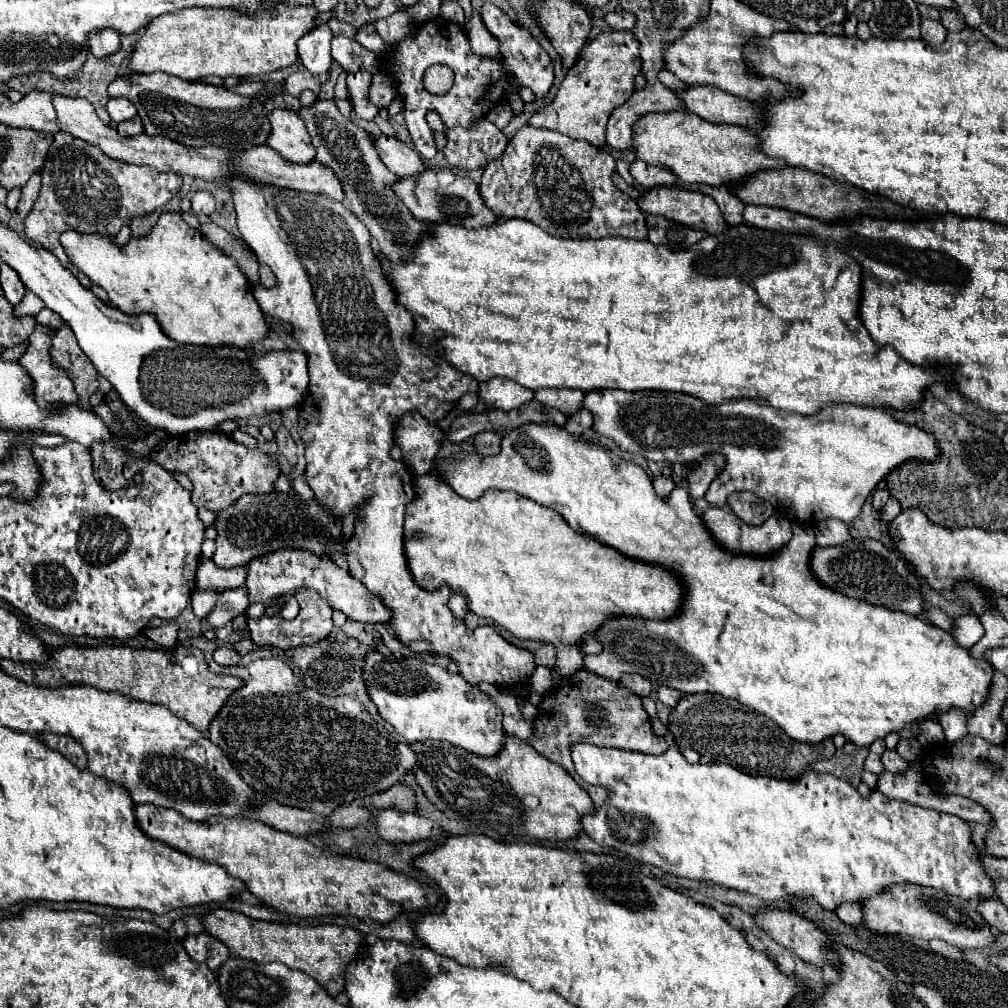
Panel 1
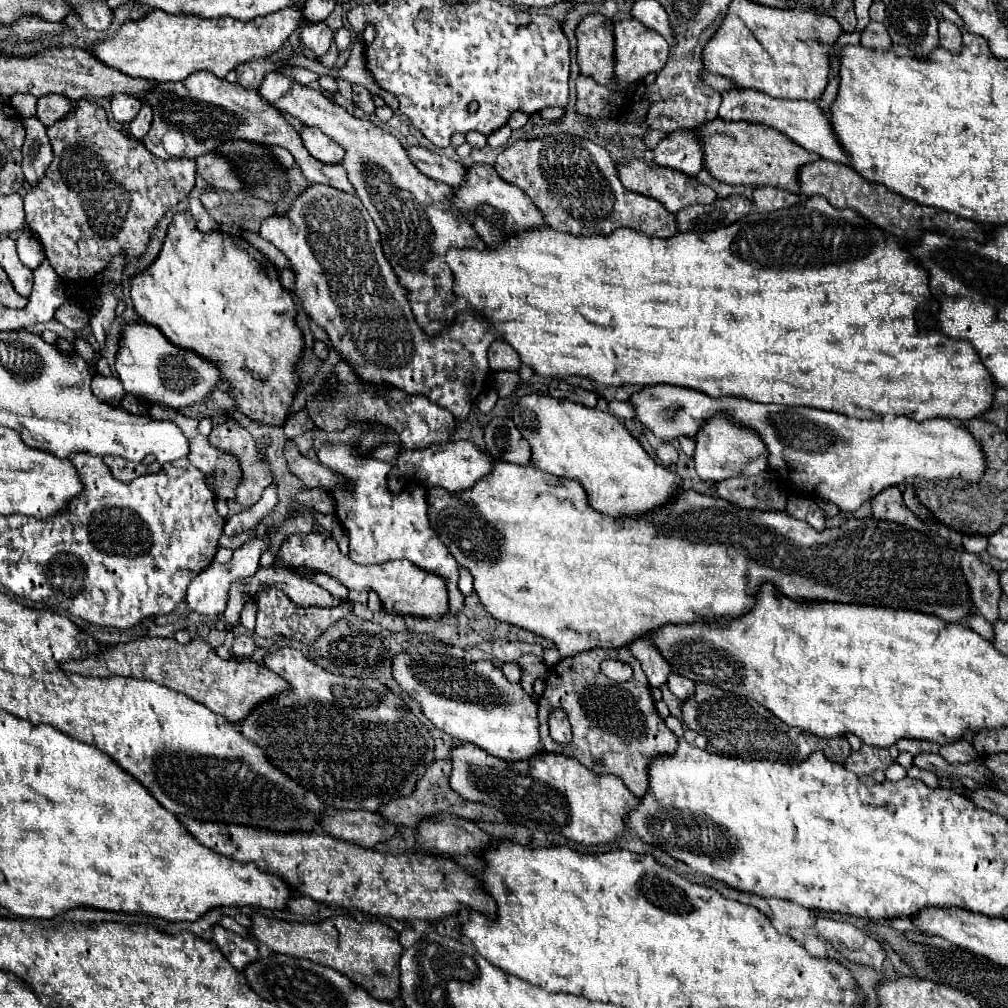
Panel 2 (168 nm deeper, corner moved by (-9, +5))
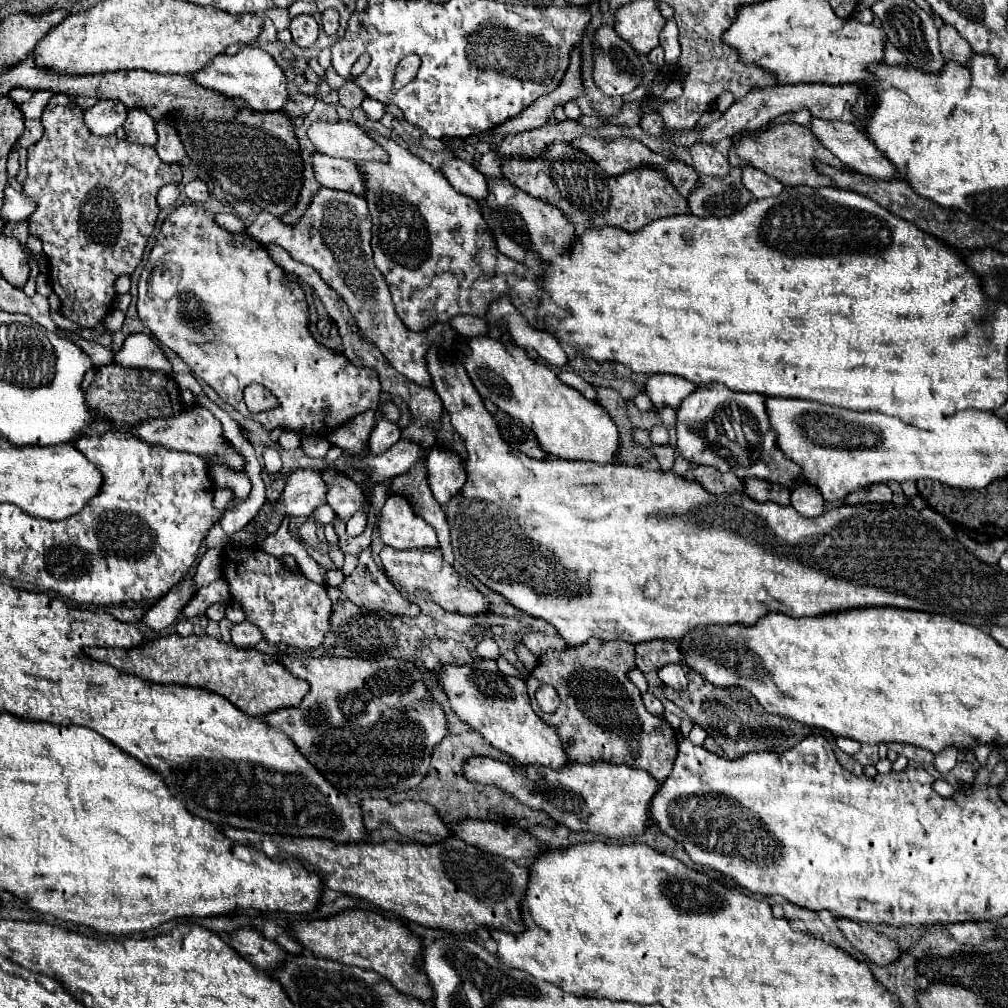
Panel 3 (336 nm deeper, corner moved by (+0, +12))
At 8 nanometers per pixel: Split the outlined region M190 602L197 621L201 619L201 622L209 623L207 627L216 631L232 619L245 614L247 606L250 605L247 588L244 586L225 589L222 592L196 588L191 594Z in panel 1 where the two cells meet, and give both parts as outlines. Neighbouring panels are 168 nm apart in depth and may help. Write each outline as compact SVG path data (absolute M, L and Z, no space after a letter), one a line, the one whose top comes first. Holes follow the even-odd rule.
M241 586L225 589L220 592L214 611L206 617L204 623L209 623L207 627L217 631L218 628L223 628L232 619L239 618L240 615L245 614L248 605L250 605L250 601L247 588Z
M198 589L191 594L190 604L197 621L205 622L206 617L214 611L215 605L218 603L220 591Z

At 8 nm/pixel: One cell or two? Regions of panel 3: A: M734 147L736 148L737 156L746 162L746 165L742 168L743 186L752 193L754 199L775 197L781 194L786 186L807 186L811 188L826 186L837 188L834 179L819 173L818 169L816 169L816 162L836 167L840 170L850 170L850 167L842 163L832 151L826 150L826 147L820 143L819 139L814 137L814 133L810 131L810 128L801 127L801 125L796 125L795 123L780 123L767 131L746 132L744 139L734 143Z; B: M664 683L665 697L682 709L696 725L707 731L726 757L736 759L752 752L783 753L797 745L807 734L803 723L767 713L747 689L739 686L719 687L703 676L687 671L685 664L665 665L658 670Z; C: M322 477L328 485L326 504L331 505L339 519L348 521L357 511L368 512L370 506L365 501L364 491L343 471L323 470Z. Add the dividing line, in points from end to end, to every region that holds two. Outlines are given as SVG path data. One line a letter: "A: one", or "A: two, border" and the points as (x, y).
A: two, border (746, 164), (751, 164), (763, 170), (785, 186)
B: two, border (688, 671), (687, 685), (683, 689), (674, 690), (667, 685), (664, 686)
C: one

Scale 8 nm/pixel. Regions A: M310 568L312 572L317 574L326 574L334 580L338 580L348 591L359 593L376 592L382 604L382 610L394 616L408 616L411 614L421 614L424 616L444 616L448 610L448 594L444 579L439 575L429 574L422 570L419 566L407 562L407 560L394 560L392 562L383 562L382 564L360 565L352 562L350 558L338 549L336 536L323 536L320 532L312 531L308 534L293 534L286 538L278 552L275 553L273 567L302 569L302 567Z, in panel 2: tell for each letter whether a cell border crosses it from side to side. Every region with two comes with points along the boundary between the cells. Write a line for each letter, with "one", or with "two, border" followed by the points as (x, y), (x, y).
A: one

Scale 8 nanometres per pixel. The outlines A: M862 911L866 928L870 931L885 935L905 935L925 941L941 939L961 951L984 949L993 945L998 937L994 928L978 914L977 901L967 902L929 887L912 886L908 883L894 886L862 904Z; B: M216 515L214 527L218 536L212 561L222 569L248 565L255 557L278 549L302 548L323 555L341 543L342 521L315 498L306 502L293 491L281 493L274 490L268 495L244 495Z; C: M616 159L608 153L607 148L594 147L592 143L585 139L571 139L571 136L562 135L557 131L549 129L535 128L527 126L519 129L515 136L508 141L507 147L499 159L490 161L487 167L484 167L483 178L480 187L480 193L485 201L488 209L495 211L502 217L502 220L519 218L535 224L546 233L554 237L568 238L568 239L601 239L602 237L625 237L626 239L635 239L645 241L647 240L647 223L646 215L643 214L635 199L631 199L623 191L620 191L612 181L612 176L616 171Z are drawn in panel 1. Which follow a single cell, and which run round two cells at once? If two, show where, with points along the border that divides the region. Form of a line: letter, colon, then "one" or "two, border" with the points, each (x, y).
A: one
B: one
C: one

